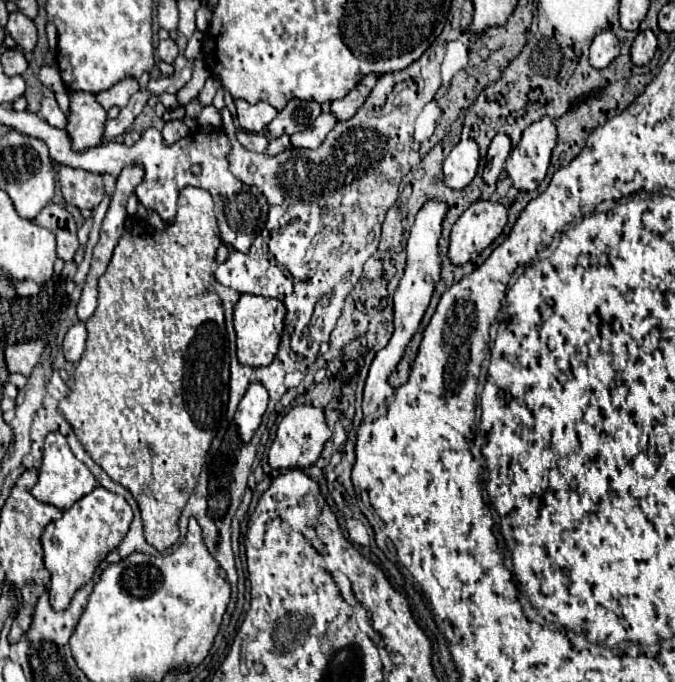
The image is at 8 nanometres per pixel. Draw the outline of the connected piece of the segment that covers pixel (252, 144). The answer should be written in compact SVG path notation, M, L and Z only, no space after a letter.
M238 131L238 141L256 153L266 153L268 149L268 139L264 133L246 133L246 131Z

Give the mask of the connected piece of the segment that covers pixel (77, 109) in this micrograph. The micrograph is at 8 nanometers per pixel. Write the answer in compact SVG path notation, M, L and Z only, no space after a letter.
M70 93L70 115L66 131L72 137L74 151L84 151L102 143L106 121L108 113L92 93Z

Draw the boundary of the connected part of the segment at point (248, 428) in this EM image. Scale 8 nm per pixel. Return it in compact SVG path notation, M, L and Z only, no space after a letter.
M254 381L250 383L250 387L246 389L238 411L234 415L234 421L238 425L240 437L244 443L248 443L254 435L254 431L260 427L264 411L266 411L266 403L268 403L268 391L262 383Z

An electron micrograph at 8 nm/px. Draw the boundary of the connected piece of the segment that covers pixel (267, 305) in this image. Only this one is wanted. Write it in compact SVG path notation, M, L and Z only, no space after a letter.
M242 295L240 301L234 307L234 327L238 337L238 361L242 365L250 367L262 367L270 365L276 357L280 335L284 329L284 317L286 317L286 305L280 299L272 297L260 297L260 295Z

